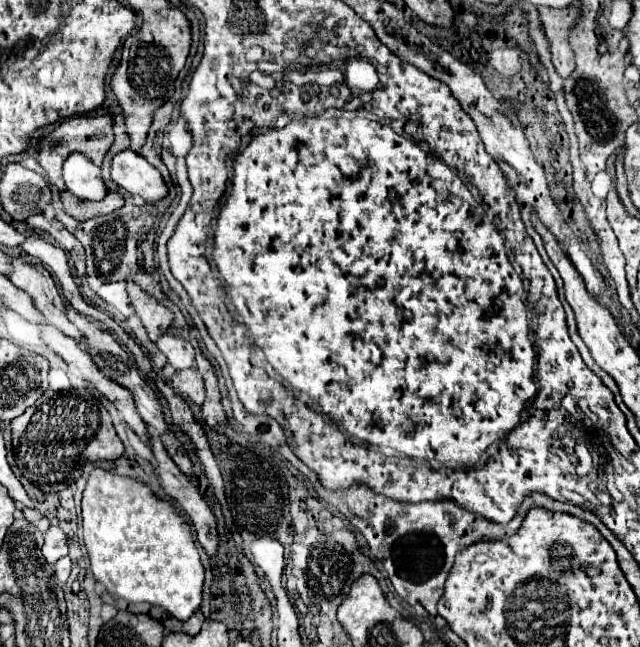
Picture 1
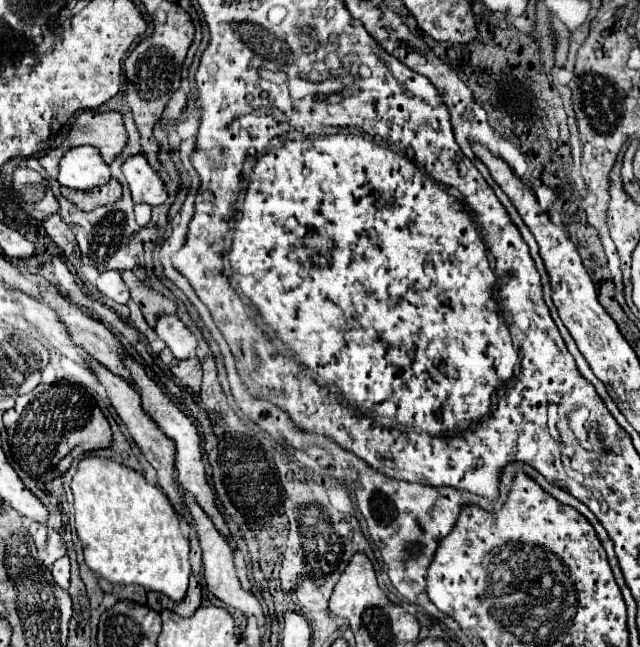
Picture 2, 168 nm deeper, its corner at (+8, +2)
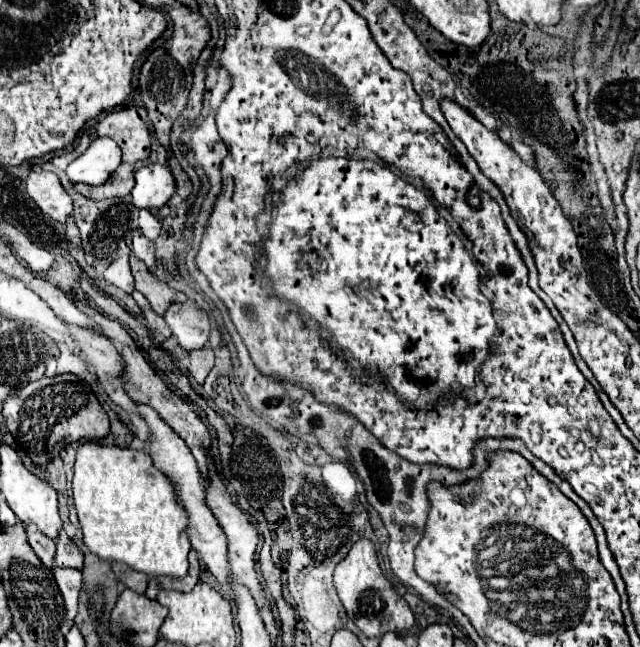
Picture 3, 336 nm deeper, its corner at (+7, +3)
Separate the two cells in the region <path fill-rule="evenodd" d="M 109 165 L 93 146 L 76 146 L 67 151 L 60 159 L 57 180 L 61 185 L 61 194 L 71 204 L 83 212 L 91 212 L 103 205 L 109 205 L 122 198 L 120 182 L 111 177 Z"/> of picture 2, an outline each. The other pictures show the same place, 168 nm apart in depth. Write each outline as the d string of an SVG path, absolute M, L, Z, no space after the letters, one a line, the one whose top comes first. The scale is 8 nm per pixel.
M76 146L60 159L57 180L61 186L72 190L92 190L111 179L109 165L93 146Z
M115 178L109 179L107 184L98 186L86 192L80 190L72 190L61 186L61 194L66 200L70 200L71 204L82 210L83 212L91 212L103 205L109 205L119 201L122 198L122 187L120 182Z

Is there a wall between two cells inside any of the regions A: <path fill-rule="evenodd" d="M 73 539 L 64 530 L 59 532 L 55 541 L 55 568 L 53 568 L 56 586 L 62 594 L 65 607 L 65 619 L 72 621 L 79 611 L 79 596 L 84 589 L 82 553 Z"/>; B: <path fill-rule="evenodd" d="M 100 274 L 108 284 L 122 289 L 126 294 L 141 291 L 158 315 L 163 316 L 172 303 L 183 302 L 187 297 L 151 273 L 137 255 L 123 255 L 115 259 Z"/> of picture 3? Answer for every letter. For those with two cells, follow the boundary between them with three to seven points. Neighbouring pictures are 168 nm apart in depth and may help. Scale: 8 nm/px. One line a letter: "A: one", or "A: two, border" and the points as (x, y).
A: two, border (55, 567), (76, 568), (80, 572)
B: two, border (129, 256), (128, 262), (135, 289)

